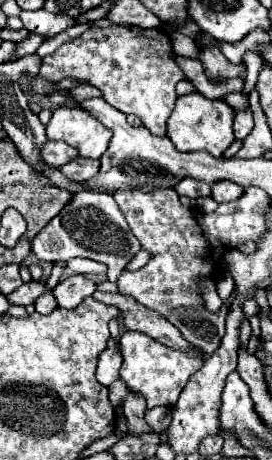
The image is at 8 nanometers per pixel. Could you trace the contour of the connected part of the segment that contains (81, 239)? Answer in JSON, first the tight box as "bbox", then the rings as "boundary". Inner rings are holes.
{"bbox":[31,191,139,281],"boundary":[[[81,191],[75,193],[73,199],[59,211],[59,215],[55,215],[55,219],[49,221],[47,227],[35,235],[31,251],[39,261],[45,263],[67,263],[75,257],[87,257],[105,263],[109,267],[109,279],[115,281],[125,265],[131,261],[131,257],[139,251],[139,243],[137,239],[133,239],[125,217],[121,215],[115,199],[109,193]]]}

